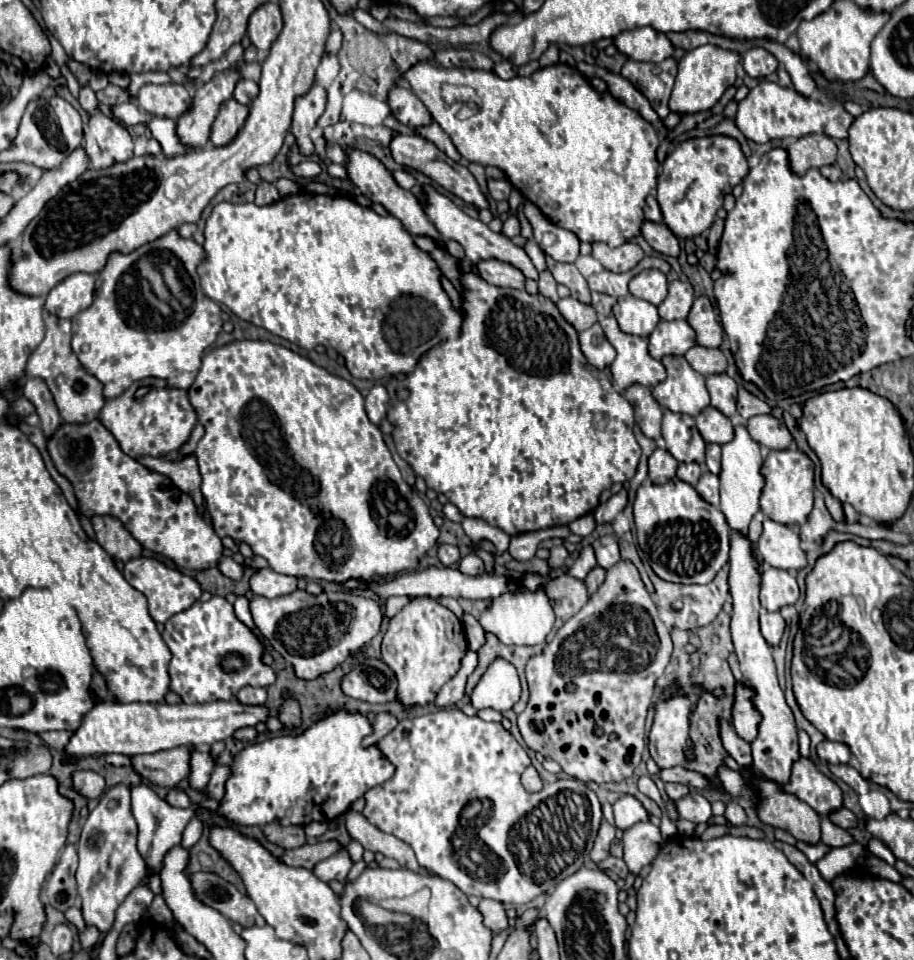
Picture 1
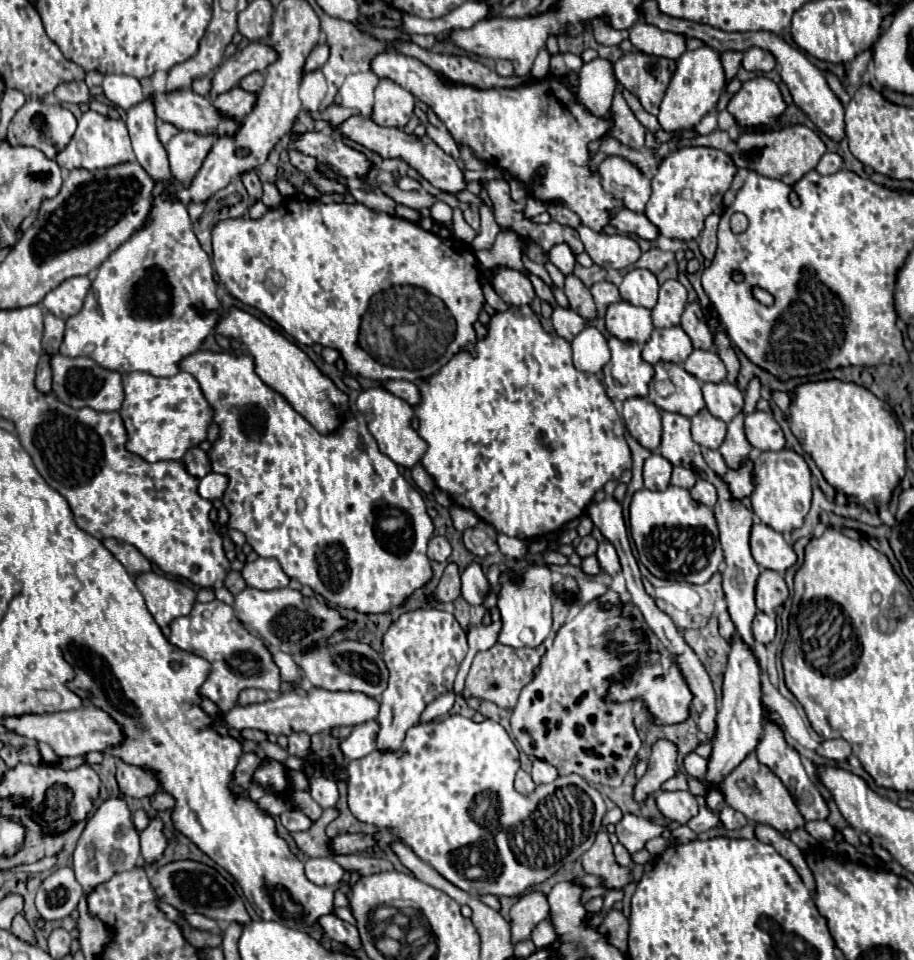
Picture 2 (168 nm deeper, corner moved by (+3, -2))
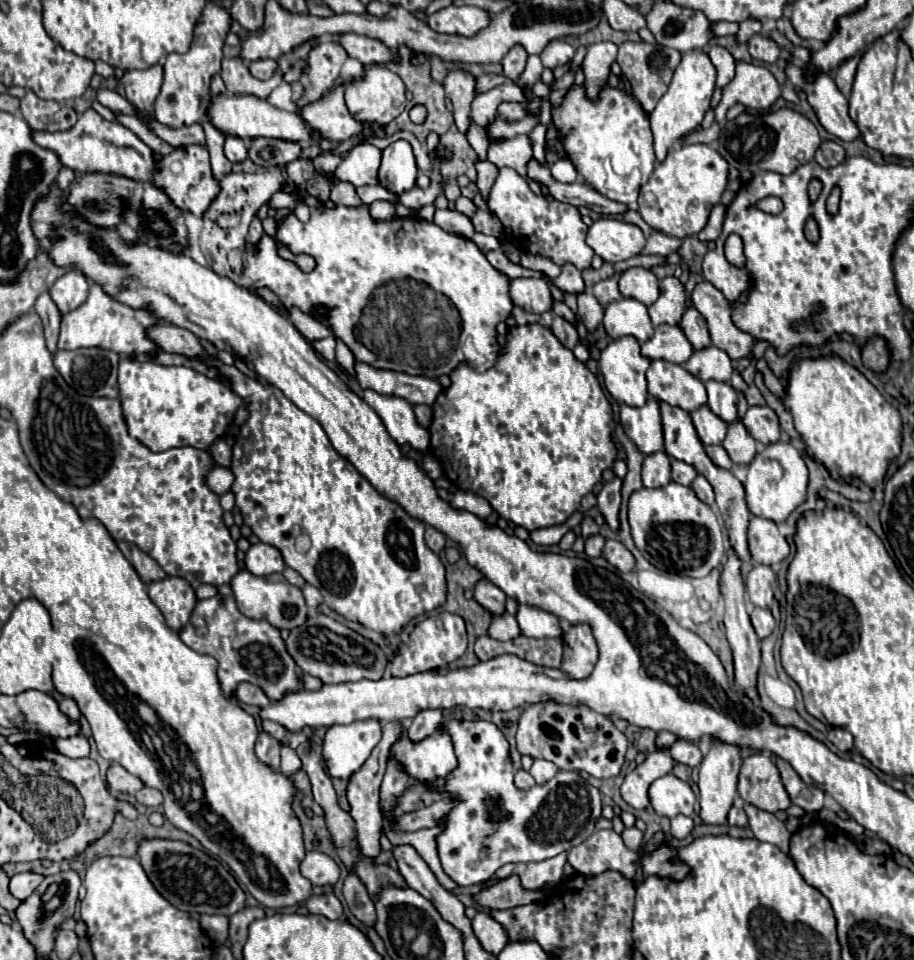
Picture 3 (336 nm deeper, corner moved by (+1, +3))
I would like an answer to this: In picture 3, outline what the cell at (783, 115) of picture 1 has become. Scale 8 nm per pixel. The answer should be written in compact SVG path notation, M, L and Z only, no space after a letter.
M736 61L736 75L726 87L722 87L722 99L714 109L716 121L718 119L726 121L726 111L734 103L742 103L748 109L762 111L768 109L778 97L780 97L780 85L766 67Z

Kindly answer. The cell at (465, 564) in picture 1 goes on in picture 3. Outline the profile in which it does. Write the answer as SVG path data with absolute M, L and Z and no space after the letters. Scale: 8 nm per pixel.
M486 579L476 585L474 599L492 615L502 615L506 611L506 593L502 593L502 589L498 589Z

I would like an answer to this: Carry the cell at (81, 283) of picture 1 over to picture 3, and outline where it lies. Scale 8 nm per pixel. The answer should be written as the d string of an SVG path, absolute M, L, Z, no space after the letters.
M70 269L62 277L56 279L56 283L50 289L50 295L54 303L58 305L60 313L68 313L76 307L80 307L88 297L88 279L82 271Z

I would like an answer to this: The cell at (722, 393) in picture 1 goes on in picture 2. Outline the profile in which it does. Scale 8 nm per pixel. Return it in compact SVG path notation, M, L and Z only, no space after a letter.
M728 382L704 384L702 394L704 394L706 408L724 422L730 422L742 410L744 404L744 394Z

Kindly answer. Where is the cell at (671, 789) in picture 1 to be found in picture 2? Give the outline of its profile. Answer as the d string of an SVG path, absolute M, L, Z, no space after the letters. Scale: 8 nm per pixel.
M678 772L674 778L670 778L668 782L662 784L660 792L676 792L676 790L688 790L688 776L686 772Z

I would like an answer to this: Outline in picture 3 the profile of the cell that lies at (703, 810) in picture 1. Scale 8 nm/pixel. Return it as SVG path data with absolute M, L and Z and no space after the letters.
M672 773L656 779L650 785L648 795L650 795L650 805L654 807L654 811L658 815L672 819L676 815L692 815L694 813L696 795L694 795L692 787L686 781L674 777Z

